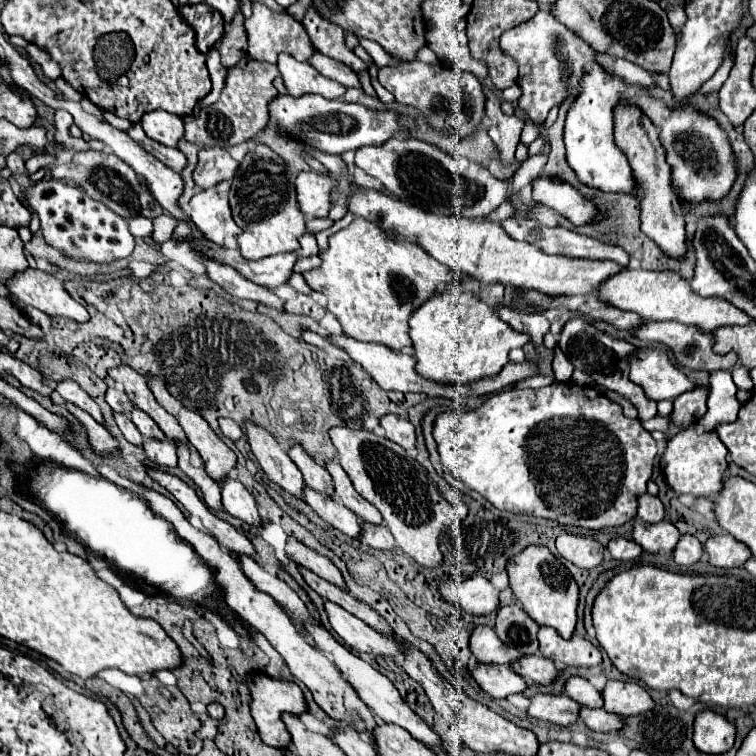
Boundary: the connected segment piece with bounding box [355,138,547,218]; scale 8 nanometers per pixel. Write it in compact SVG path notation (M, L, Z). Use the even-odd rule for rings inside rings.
M393 138L383 146L365 146L357 150L355 164L363 168L369 176L377 178L387 192L425 212L485 218L501 202L507 200L509 192L525 188L533 178L537 178L541 174L541 168L547 164L547 156L543 154L529 156L527 162L523 162L523 166L517 170L517 174L511 180L501 182L493 178L479 164L465 158L451 158L449 154L443 154L439 148L427 142L415 138L405 138L405 140Z

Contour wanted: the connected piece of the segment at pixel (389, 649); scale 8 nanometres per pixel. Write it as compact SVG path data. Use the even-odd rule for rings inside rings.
M323 598L323 604L325 604L325 612L329 616L329 624L333 626L333 630L341 636L341 640L349 648L359 650L359 652L369 652L369 654L391 656L401 666L403 652L395 640L379 634L377 630L367 626L363 620L357 620L357 616L353 616L339 604L325 600L325 598Z

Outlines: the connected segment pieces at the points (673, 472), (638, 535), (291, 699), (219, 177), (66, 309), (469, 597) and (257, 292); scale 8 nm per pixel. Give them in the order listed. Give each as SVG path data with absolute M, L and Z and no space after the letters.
M695 426L683 428L675 432L667 440L667 448L661 456L661 468L669 486L677 494L693 494L693 496L711 496L723 488L723 470L727 468L727 448L719 440L715 432L703 432Z
M635 520L633 540L647 552L671 554L679 540L679 530L665 520L657 524L645 524L643 520Z
M255 674L253 678L253 686L251 688L251 714L255 718L255 724L257 724L257 730L259 730L259 736L265 744L273 746L273 748L289 748L291 746L291 736L289 736L289 730L285 728L285 722L281 720L283 714L295 714L295 716L301 716L303 712L307 712L307 702L305 702L305 696L303 692L299 690L297 684L293 682L281 682L281 680L275 680L267 674Z
M203 148L197 158L199 162L193 172L193 180L201 188L209 188L223 180L231 180L239 166L237 160L233 160L231 154L223 148Z
M27 268L25 272L17 272L17 276L5 280L5 286L21 306L35 306L45 314L65 316L77 322L89 320L85 306L73 300L63 288L63 282L47 272Z
M469 576L459 580L447 580L439 584L439 592L443 598L457 598L465 612L471 614L489 614L499 606L499 590L491 586L491 582L481 576Z
M203 258L205 266L207 266L207 274L213 282L217 282L219 286L223 286L229 294L237 296L237 298L247 298L247 300L255 300L267 306L273 306L277 310L283 310L283 300L279 296L275 296L273 292L269 292L265 286L257 286L245 278L239 276L239 272L235 272L235 268L223 266L219 262L213 262L209 258Z

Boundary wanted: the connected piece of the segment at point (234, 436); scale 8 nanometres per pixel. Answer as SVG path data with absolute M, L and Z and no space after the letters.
M219 418L219 424L221 424L221 430L223 430L223 434L225 434L227 438L231 438L231 440L239 440L239 438L243 436L241 426L239 426L237 422L233 422L231 418Z

